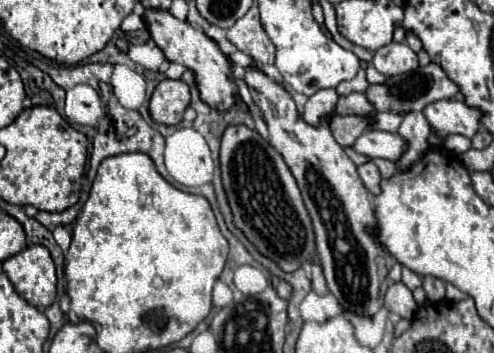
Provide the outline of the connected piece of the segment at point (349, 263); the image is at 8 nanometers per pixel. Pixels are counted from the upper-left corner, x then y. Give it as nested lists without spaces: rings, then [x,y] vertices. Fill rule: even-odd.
[[[248,68],[244,74],[244,82],[250,88],[254,104],[266,118],[270,144],[286,160],[290,172],[298,182],[304,204],[312,216],[316,250],[330,292],[338,298],[344,310],[352,310],[356,314],[376,314],[382,308],[384,294],[388,290],[388,278],[380,274],[378,262],[392,262],[392,258],[376,242],[376,236],[366,230],[376,226],[370,194],[358,178],[356,164],[346,156],[344,148],[338,146],[338,142],[334,142],[334,136],[330,134],[332,116],[366,114],[374,110],[374,106],[366,100],[364,94],[354,92],[348,96],[340,96],[334,112],[330,116],[324,116],[318,126],[310,126],[300,118],[292,94],[282,84],[268,78],[262,70]]]

